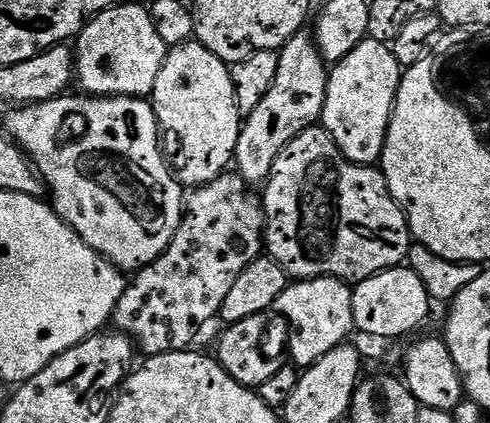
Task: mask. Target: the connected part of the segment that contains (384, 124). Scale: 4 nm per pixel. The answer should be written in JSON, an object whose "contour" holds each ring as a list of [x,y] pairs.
{"contour":[[[369,38],[363,39],[343,61],[331,68],[322,126],[336,142],[336,148],[351,163],[379,164],[400,88],[401,74],[402,69],[391,46]]]}

